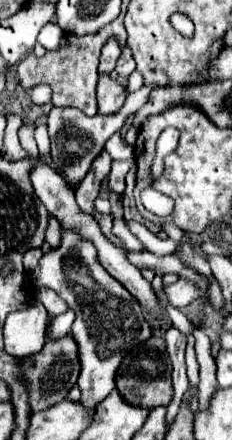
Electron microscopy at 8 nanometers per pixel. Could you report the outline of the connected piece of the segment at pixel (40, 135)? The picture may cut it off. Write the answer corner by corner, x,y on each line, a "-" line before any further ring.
37,126
34,135
37,142
40,157
45,158
47,155
50,154
50,138
48,135
47,126

